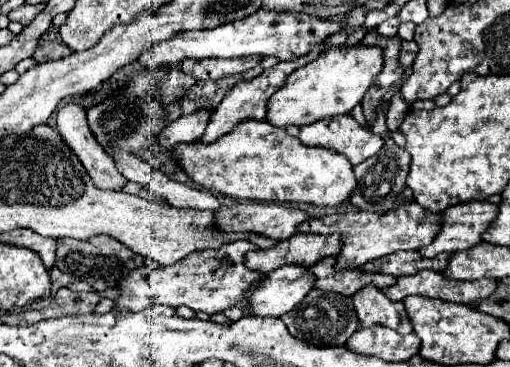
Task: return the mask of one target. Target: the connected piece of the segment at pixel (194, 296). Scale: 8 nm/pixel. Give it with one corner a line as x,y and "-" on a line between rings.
239,240
233,244
227,244
221,250
201,250
193,252
191,256
179,260
179,264
171,266
157,266
157,268
137,268
125,280
119,284
121,296
115,300
117,308
127,308
131,312
145,310
151,304
165,304
171,308
177,306
189,306
195,312
215,314
223,312
241,300
245,300
245,294
263,280
263,274
251,272
245,266
245,254
249,250
255,250
253,242

